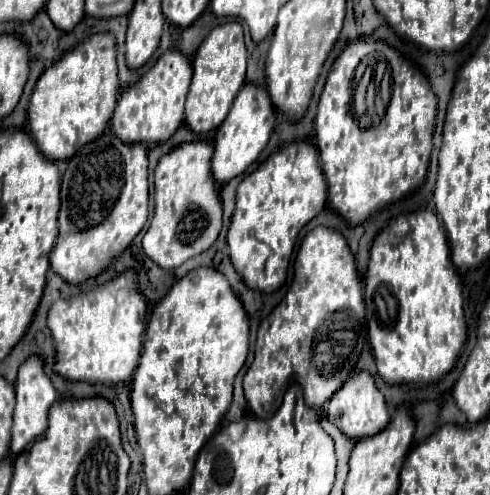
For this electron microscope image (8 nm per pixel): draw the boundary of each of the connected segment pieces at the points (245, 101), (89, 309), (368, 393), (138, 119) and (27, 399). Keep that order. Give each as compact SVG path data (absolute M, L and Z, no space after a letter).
M245 84L239 90L227 118L223 120L223 124L217 130L215 154L213 154L213 160L211 160L213 178L219 184L225 184L231 178L243 174L257 160L259 152L269 142L273 126L275 126L275 108L273 108L273 102L269 98L267 90L259 88L255 84Z
M135 270L115 274L109 282L75 298L57 300L49 310L49 330L55 340L55 370L67 380L129 382L139 362L145 334L145 296L139 290Z
M367 370L351 374L343 382L341 390L337 390L337 394L333 394L333 398L327 402L327 420L333 422L347 438L355 438L355 440L373 436L389 424L389 410L387 410L385 398L377 390L375 380Z
M165 50L153 68L143 74L133 86L121 92L113 114L113 130L115 134L129 144L141 142L147 146L155 146L157 142L165 142L183 122L183 104L191 84L193 66L191 60L179 50Z
M33 354L21 364L17 380L15 380L15 396L17 396L17 404L15 404L15 412L13 412L11 452L21 454L29 442L33 442L39 434L45 432L47 410L57 400L57 392L49 380L49 376L45 376L45 358L43 356Z

